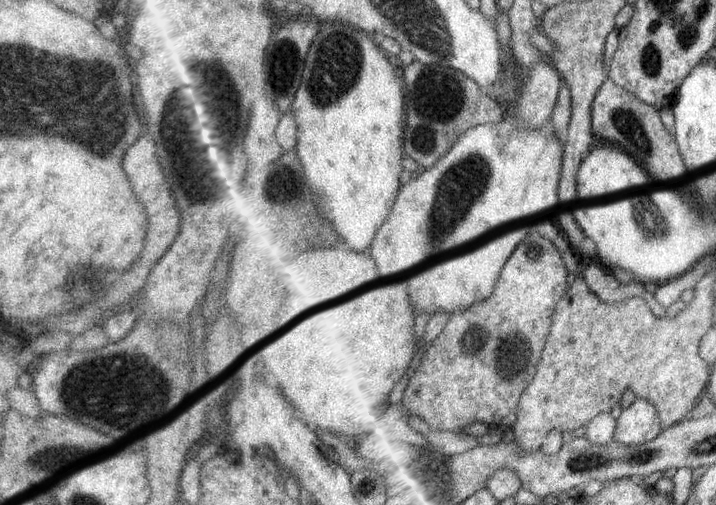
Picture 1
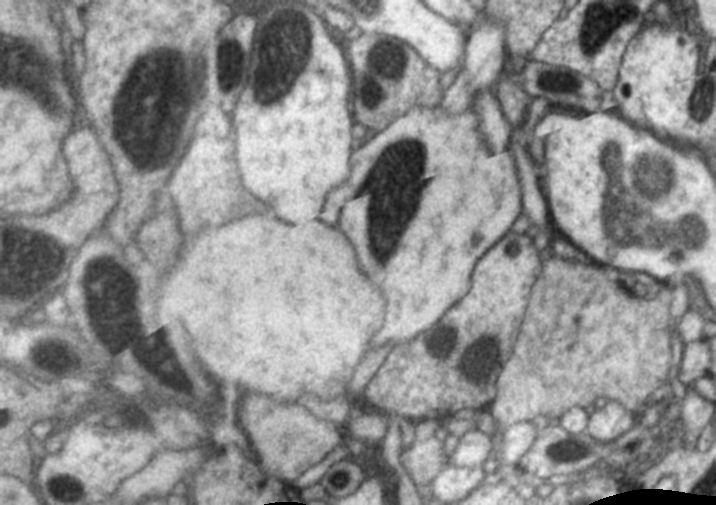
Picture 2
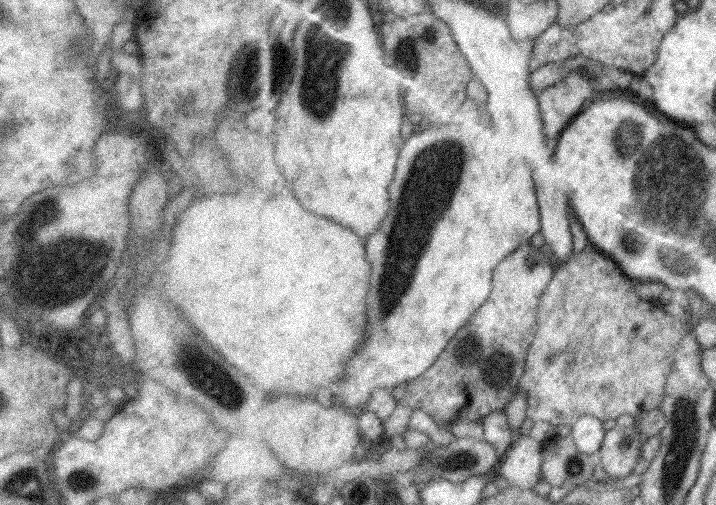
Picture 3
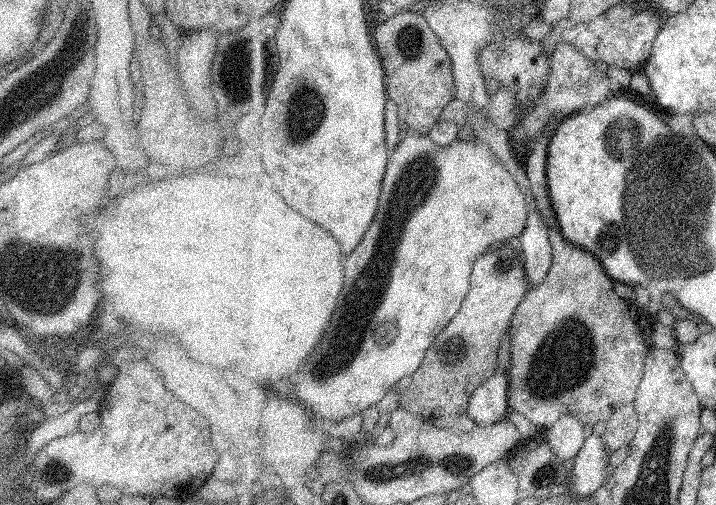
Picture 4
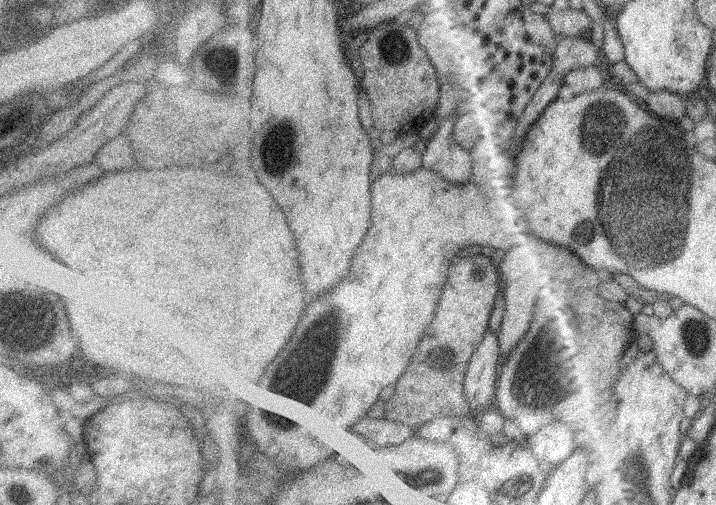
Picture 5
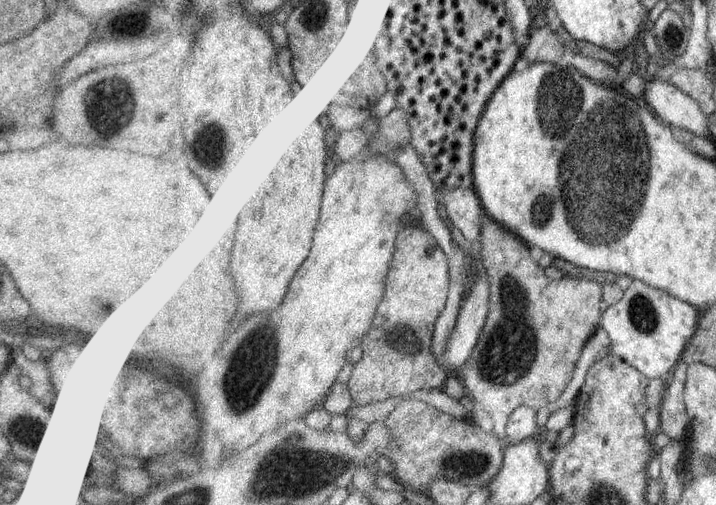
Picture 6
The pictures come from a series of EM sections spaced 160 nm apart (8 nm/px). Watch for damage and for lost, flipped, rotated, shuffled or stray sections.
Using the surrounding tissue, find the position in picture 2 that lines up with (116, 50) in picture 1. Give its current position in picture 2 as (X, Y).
(66, 27)

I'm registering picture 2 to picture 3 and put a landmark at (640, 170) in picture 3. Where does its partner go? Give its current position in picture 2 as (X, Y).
(616, 167)

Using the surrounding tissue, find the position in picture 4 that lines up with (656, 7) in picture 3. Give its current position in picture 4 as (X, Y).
(657, 13)

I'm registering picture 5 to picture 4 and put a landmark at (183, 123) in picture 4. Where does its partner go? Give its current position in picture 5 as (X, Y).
(173, 130)

